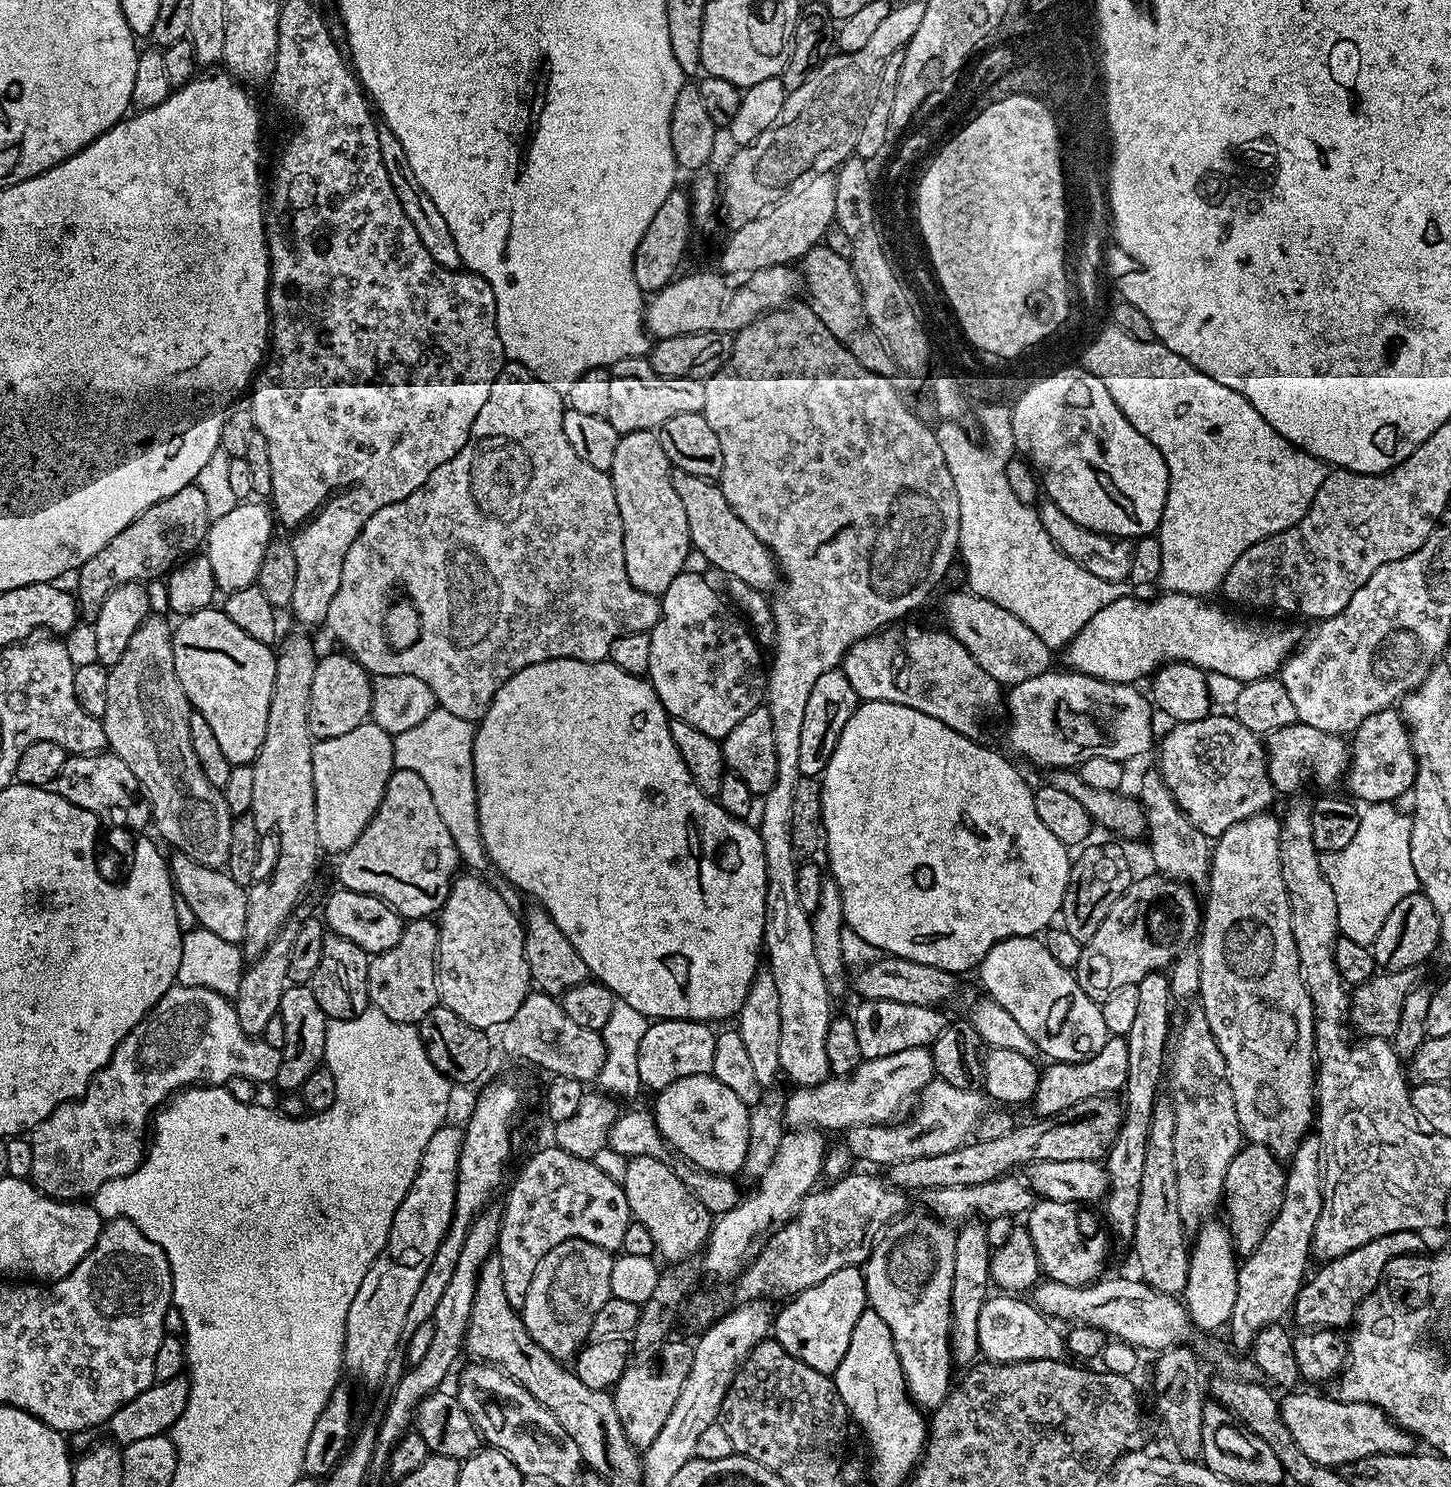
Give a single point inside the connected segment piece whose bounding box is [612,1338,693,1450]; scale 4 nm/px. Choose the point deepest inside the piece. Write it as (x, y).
(644, 1396)

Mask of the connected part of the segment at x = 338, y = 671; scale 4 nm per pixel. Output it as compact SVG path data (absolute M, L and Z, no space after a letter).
M335 650L329 656L321 655L314 670L314 683L310 686L310 730L316 740L338 738L359 724L365 723L372 714L373 677L354 657Z

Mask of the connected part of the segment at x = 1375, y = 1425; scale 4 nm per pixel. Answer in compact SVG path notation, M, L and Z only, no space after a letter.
M1294 1390L1281 1397L1280 1413L1302 1454L1306 1454L1310 1462L1340 1470L1346 1464L1358 1462L1358 1458L1370 1458L1370 1454L1417 1451L1417 1437L1389 1419L1380 1407L1370 1403L1346 1403L1332 1396L1300 1391Z

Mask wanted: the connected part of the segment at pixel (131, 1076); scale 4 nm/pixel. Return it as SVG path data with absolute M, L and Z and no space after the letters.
M175 983L170 990L166 990L166 994L162 994L162 998L158 998L158 1002L144 1015L142 1022L138 1022L138 1026L134 1026L134 1030L130 1030L130 1034L126 1034L126 1038L122 1038L122 1042L114 1050L110 1062L106 1062L106 1066L102 1066L102 1070L96 1072L83 1096L78 1100L68 1100L64 1104L59 1104L45 1120L38 1122L38 1126L31 1129L30 1143L32 1145L32 1153L34 1154L34 1166L32 1167L30 1177L31 1183L39 1192L49 1196L52 1200L63 1200L65 1202L87 1201L89 1198L95 1197L96 1191L102 1186L106 1186L106 1182L129 1176L144 1160L146 1155L146 1137L150 1132L150 1121L153 1119L157 1109L169 1098L177 1095L181 1090L189 1086L199 1085L201 1082L207 1082L212 1086L224 1086L229 1083L227 1080L232 1080L235 1076L245 1076L248 1080L275 1081L281 1059L281 1049L270 1046L262 1038L247 1036L244 1033L242 1025L238 1023L236 1005L229 997L202 986L182 986Z

